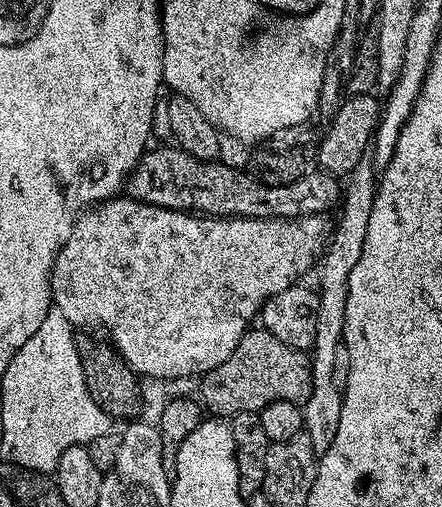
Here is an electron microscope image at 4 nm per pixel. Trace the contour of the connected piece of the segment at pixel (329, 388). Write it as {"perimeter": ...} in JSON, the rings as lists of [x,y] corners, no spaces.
{"perimeter":[[[366,151],[362,154],[354,169],[347,176],[343,185],[339,223],[332,232],[328,247],[324,252],[319,275],[319,309],[315,317],[314,345],[309,352],[311,361],[311,392],[302,404],[303,426],[305,433],[311,439],[316,452],[321,453],[329,449],[333,437],[337,433],[337,421],[341,421],[341,405],[343,404],[342,390],[337,386],[334,377],[334,357],[336,349],[340,347],[344,329],[345,301],[348,300],[349,273],[361,257],[364,249],[365,235],[368,233],[369,216],[373,209],[373,201],[377,189],[377,168],[374,152]]]}

